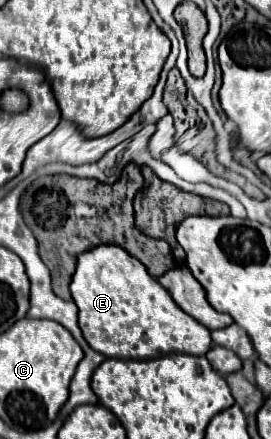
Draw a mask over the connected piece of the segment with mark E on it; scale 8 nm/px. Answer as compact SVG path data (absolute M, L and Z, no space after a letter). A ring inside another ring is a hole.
M98 245L78 255L70 291L78 305L78 325L84 339L104 357L156 359L168 353L204 355L212 347L210 331L188 317L136 257L116 245Z

